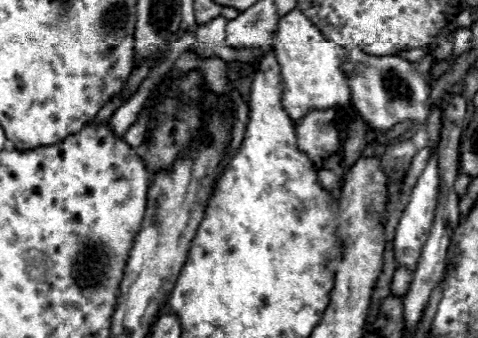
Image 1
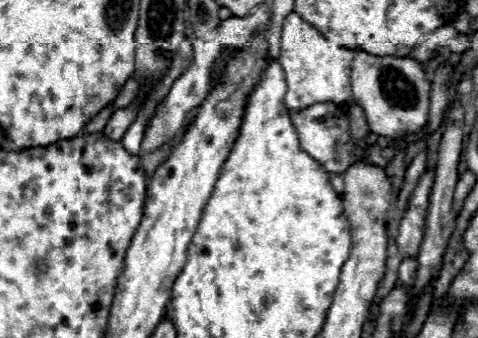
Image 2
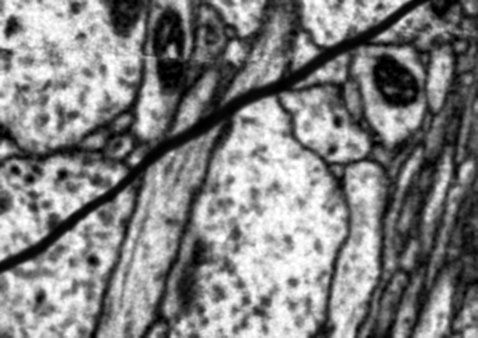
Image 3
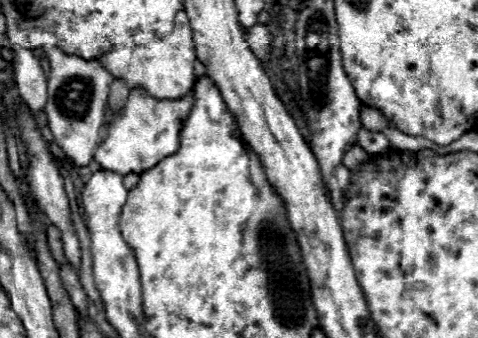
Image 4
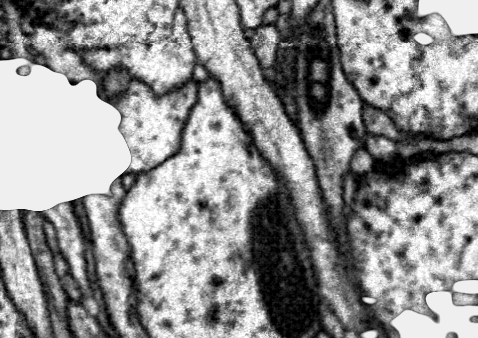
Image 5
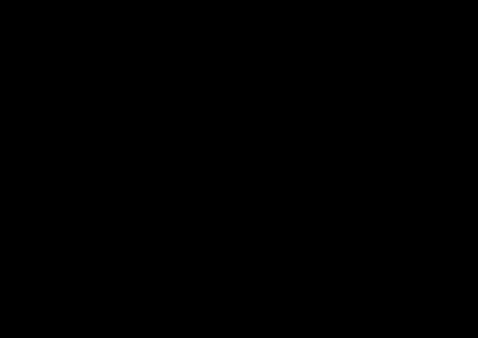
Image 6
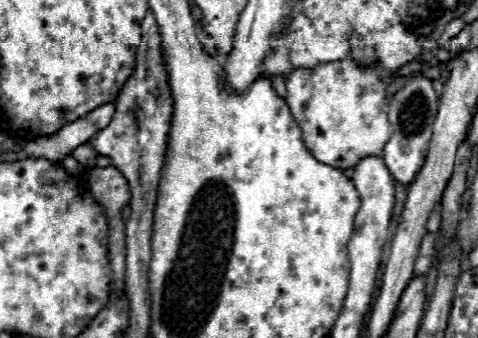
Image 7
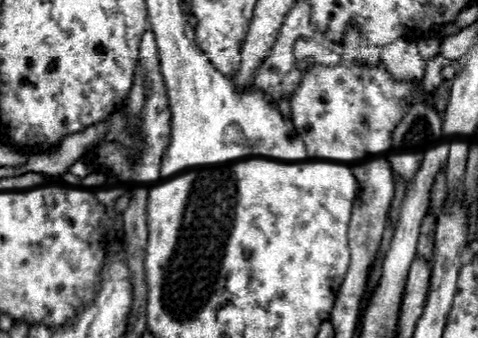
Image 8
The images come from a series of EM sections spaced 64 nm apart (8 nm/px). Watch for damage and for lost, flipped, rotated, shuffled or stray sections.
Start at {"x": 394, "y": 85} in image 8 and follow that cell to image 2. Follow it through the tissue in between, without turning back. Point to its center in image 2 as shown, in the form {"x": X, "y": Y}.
{"x": 324, "y": 130}

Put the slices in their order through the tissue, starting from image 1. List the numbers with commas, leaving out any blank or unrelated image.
1, 2, 3, 4, 5, 7, 8

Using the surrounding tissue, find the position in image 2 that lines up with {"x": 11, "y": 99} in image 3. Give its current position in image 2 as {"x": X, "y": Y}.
{"x": 8, "y": 93}

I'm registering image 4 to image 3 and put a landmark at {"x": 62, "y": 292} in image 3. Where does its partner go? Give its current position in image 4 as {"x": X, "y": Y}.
{"x": 409, "y": 303}

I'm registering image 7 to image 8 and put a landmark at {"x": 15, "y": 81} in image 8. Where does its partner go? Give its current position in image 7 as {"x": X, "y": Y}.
{"x": 14, "y": 68}

